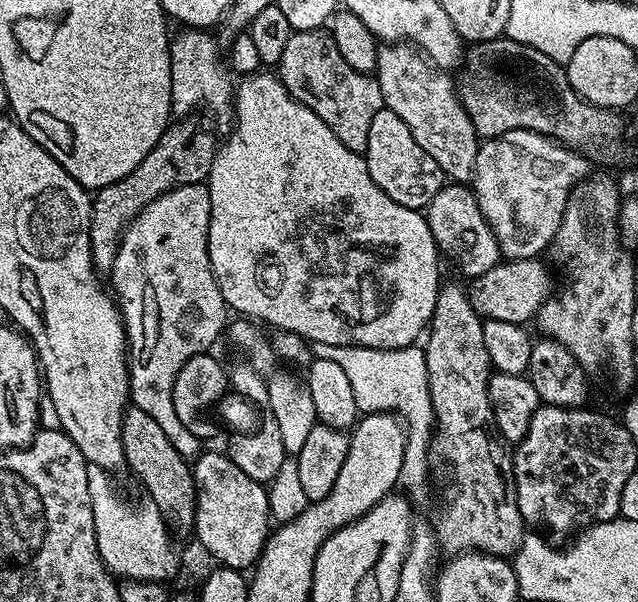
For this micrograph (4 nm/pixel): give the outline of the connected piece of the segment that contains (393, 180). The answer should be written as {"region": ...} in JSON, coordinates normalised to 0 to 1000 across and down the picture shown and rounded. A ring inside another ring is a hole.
{"region":[[[608,181],[594,183],[580,206],[580,233],[571,248],[571,264],[580,279],[580,292],[611,332],[644,349],[663,350],[680,326],[699,307],[693,279],[649,233],[643,213],[630,206],[624,193]]]}

